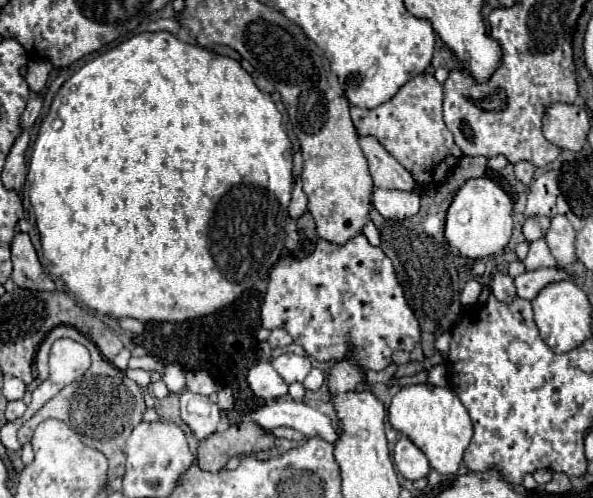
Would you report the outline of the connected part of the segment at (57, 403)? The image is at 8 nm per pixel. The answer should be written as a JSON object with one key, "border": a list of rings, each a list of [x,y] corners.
{"border":[[[57,326],[53,328],[47,338],[43,340],[43,344],[37,350],[35,356],[35,368],[37,368],[37,378],[45,380],[47,378],[47,356],[49,356],[49,348],[57,338],[73,338],[77,342],[81,342],[83,346],[87,346],[87,350],[91,352],[91,368],[73,384],[65,386],[57,396],[53,396],[31,420],[27,420],[21,428],[19,428],[19,444],[25,446],[31,442],[31,436],[35,432],[35,428],[47,420],[47,418],[59,418],[61,422],[65,422],[71,430],[75,430],[79,436],[83,436],[81,440],[91,446],[97,448],[99,452],[103,452],[109,460],[109,472],[107,472],[107,480],[113,480],[117,476],[123,476],[125,472],[125,440],[131,436],[133,428],[141,422],[143,418],[143,392],[141,386],[137,382],[133,382],[131,378],[125,376],[125,372],[117,370],[109,360],[105,360],[99,352],[99,348],[87,338],[83,336],[79,330],[75,330],[73,326]]]}

